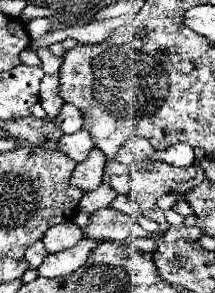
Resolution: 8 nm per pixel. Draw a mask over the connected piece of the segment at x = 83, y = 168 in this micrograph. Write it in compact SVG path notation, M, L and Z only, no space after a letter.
M92 148L92 154L88 154L88 158L80 164L76 164L70 184L78 186L80 190L92 192L102 184L102 174L104 174L104 164L106 164L106 156L100 148Z

